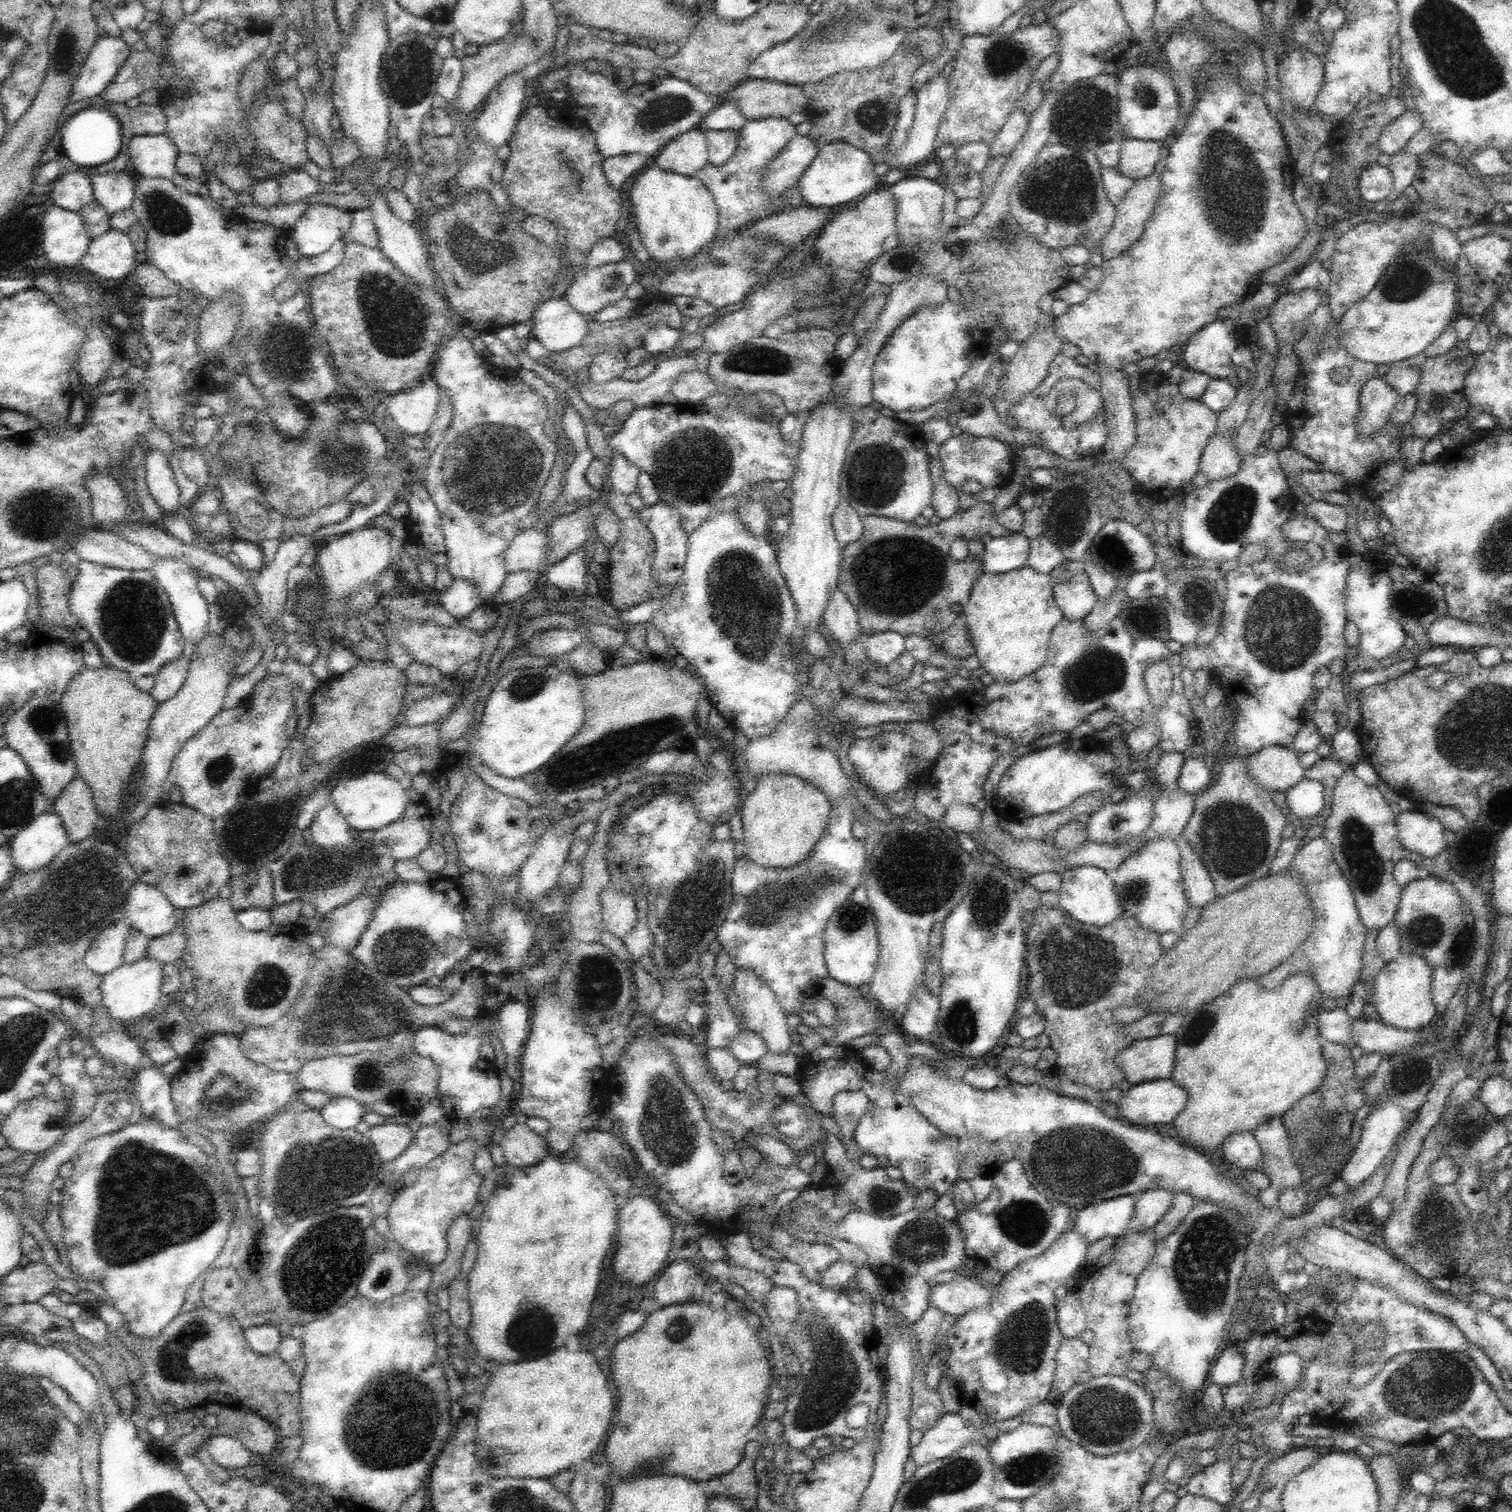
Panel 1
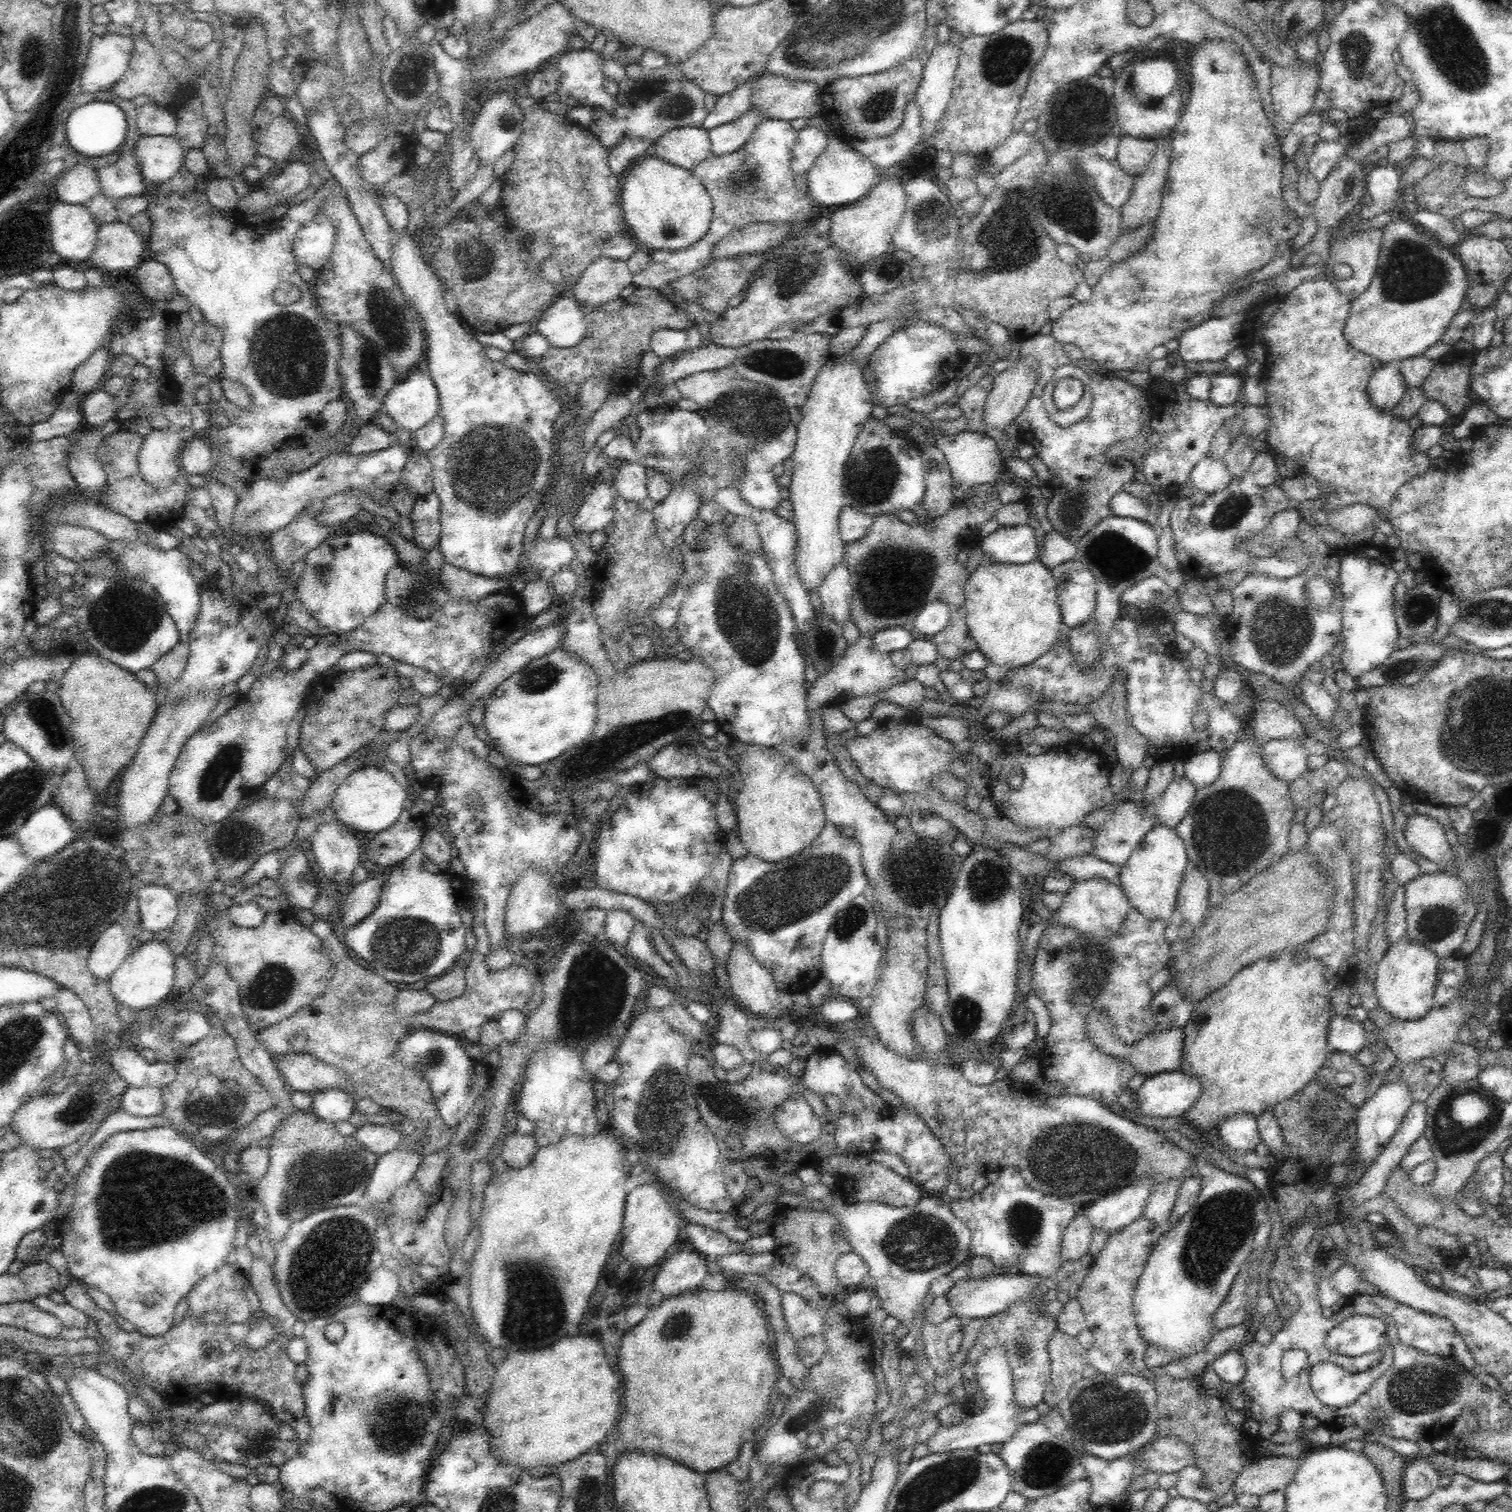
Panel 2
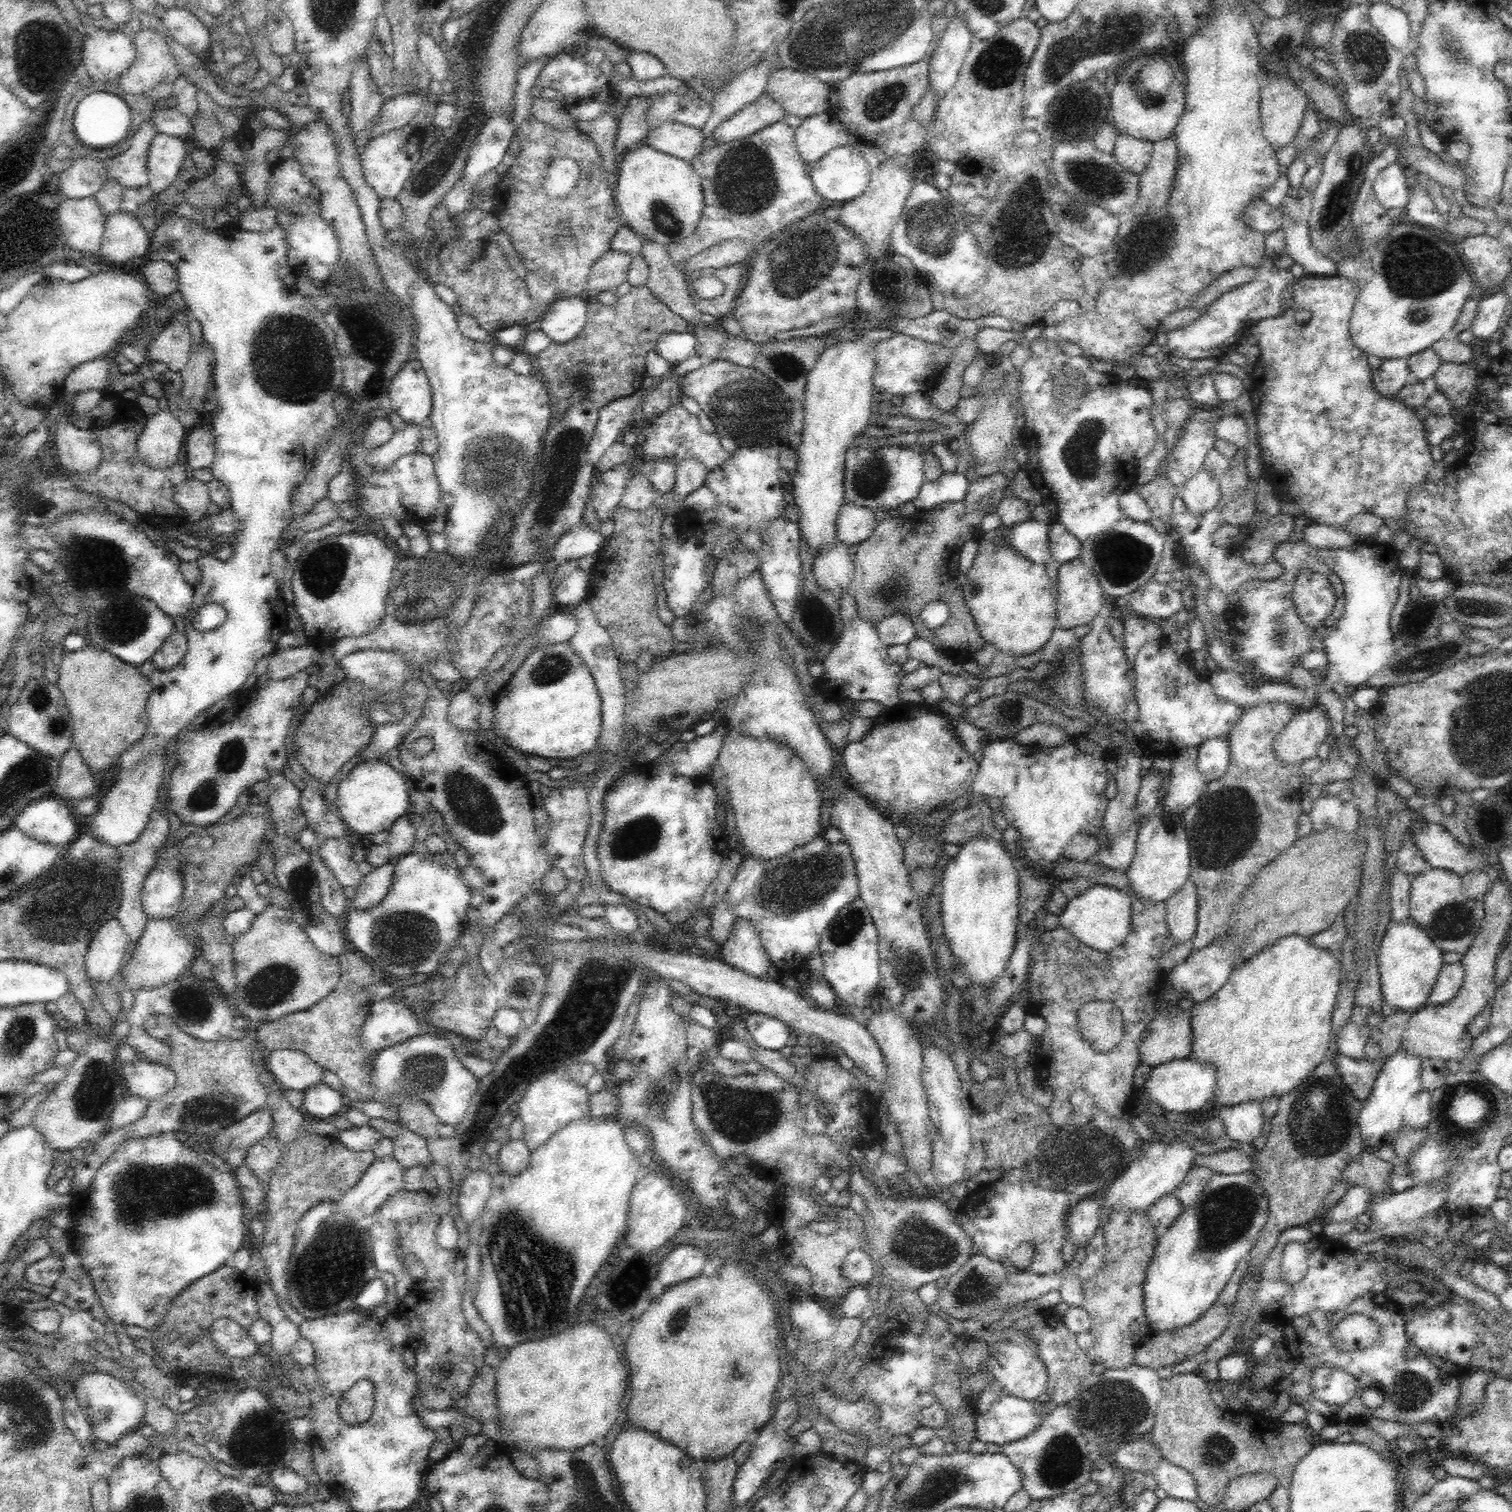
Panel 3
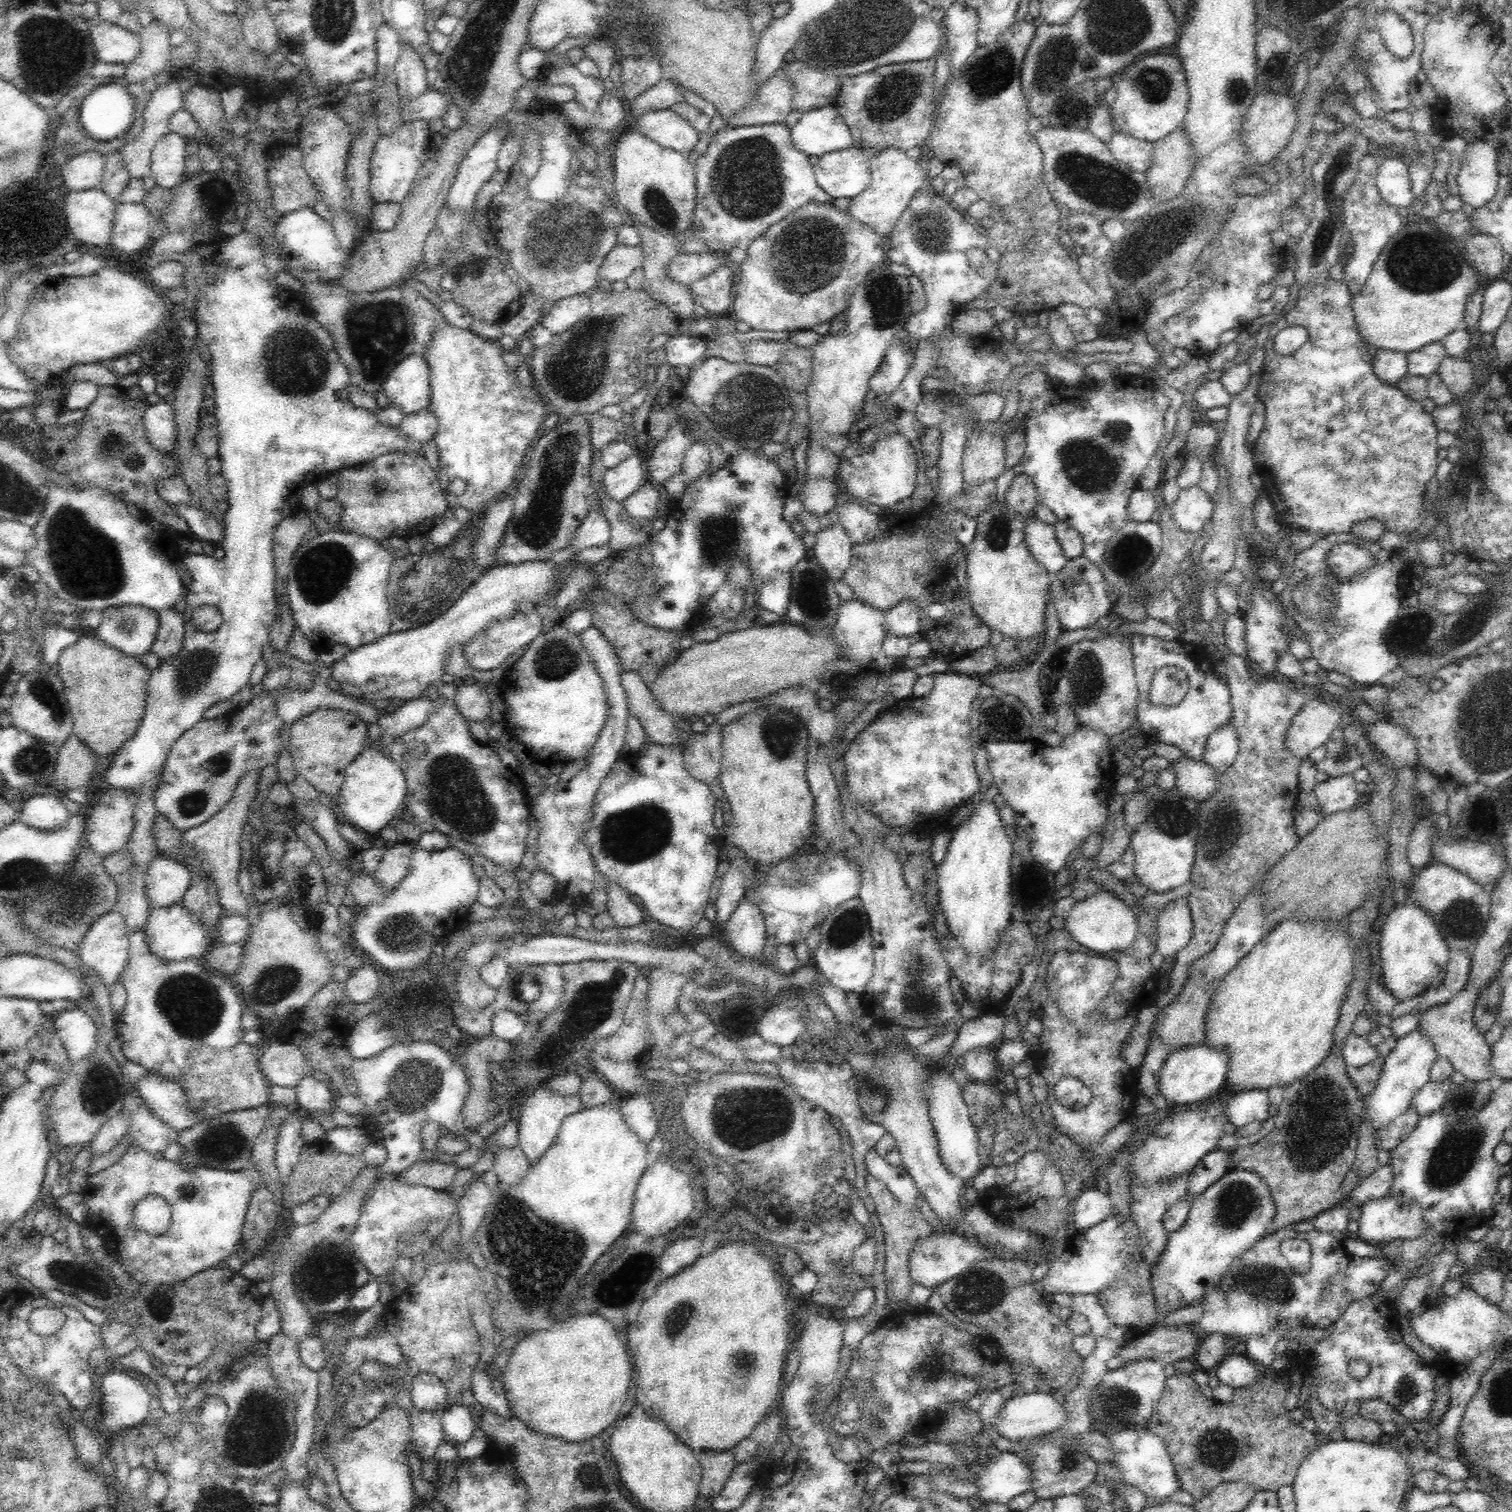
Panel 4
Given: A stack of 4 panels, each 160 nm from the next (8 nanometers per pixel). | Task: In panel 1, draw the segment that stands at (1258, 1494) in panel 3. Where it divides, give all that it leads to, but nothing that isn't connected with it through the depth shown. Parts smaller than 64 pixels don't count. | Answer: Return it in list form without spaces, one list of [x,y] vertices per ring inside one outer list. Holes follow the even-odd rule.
[[[1290,1448],[1283,1456],[1274,1458],[1267,1466],[1266,1474],[1261,1475],[1264,1485],[1269,1487],[1282,1487],[1294,1476],[1310,1468],[1323,1454],[1314,1448]]]

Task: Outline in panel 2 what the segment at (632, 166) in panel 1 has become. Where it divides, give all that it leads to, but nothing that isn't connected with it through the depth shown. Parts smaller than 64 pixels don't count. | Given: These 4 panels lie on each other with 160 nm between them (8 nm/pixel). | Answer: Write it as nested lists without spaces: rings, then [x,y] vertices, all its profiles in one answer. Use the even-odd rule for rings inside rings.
[[[626,137],[609,149],[608,164],[614,175],[618,176],[624,170],[644,158],[645,152],[652,146],[652,141],[644,138]]]

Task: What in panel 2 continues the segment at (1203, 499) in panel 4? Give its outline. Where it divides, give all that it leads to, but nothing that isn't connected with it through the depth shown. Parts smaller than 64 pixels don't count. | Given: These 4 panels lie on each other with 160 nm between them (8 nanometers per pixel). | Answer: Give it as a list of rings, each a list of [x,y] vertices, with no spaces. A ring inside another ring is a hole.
[[[1213,454],[1204,456],[1190,473],[1193,488],[1206,494],[1224,490],[1232,479],[1233,477],[1229,474],[1224,459]]]

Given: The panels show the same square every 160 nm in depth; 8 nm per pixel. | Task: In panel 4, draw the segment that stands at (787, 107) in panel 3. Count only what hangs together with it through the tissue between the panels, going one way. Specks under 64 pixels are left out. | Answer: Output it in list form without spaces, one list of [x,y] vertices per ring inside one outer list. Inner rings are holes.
[[[786,59],[781,72],[792,83],[792,110],[801,113],[832,106],[840,90],[838,77],[824,69]]]

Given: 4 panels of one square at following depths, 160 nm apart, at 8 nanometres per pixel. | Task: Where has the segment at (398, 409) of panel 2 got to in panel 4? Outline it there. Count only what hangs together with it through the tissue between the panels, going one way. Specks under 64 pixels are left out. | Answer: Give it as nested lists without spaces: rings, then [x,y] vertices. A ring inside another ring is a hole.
[[[417,352],[403,358],[390,372],[382,391],[404,414],[426,410],[431,402],[430,368]]]

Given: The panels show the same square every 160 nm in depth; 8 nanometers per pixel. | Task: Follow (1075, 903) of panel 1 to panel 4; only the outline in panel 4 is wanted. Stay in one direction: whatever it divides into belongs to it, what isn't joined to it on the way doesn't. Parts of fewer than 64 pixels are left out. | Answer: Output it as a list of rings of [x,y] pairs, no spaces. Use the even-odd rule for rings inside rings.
[[[1101,889],[1072,906],[1065,918],[1065,928],[1082,946],[1106,955],[1106,952],[1126,950],[1134,942],[1138,934],[1138,917],[1131,906]]]

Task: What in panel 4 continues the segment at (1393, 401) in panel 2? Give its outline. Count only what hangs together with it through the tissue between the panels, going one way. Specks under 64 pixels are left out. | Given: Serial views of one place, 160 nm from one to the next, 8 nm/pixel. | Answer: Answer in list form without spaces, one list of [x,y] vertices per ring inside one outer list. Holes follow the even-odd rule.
[[[1378,349],[1372,367],[1382,383],[1396,386],[1408,376],[1407,353]]]

